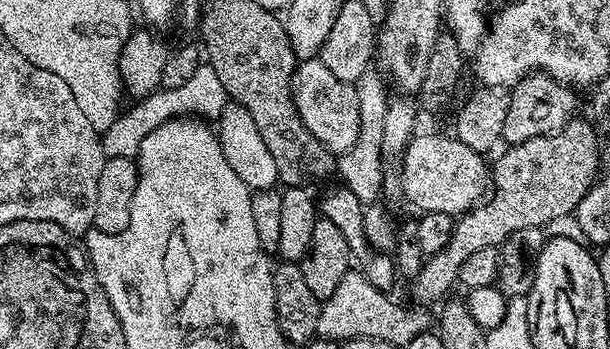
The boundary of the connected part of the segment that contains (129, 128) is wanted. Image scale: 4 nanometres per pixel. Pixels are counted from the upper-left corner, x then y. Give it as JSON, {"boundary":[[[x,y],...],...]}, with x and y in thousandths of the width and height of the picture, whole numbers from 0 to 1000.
{"boundary":[[[330,178],[318,203],[316,221],[310,223],[298,246],[256,255],[246,272],[226,284],[211,315],[203,312],[197,332],[187,344],[179,372],[164,387],[167,436],[174,456],[182,450],[208,450],[220,456],[226,444],[231,407],[257,370],[259,361],[285,341],[323,330],[336,344],[356,344],[375,295],[372,261],[362,241],[362,223],[349,201],[346,183]]]}

